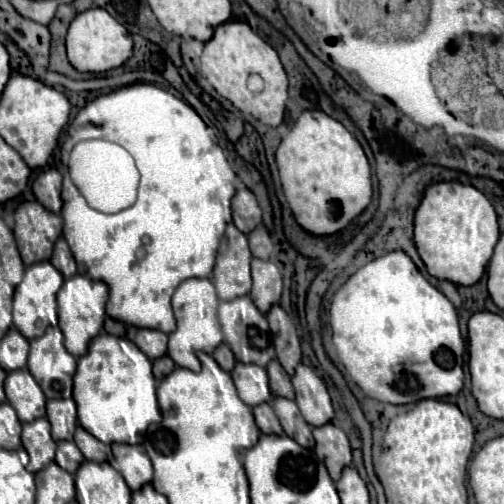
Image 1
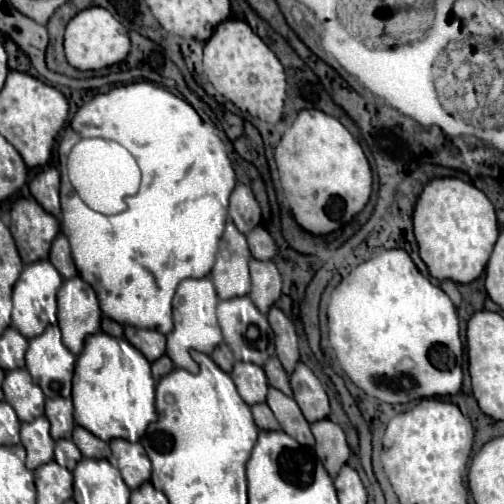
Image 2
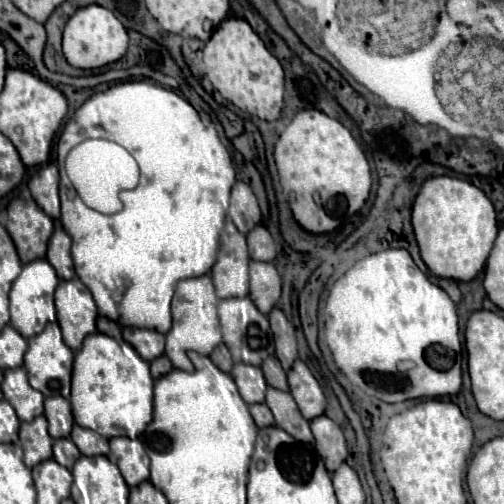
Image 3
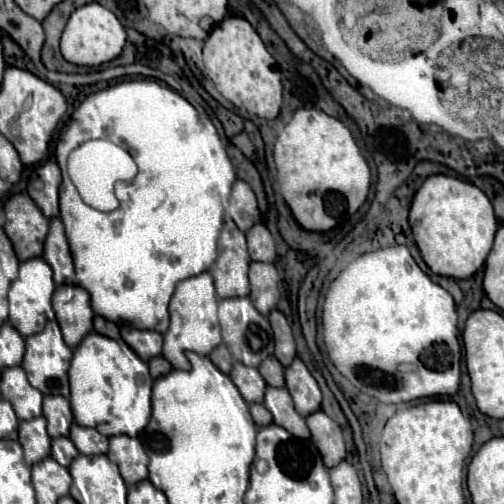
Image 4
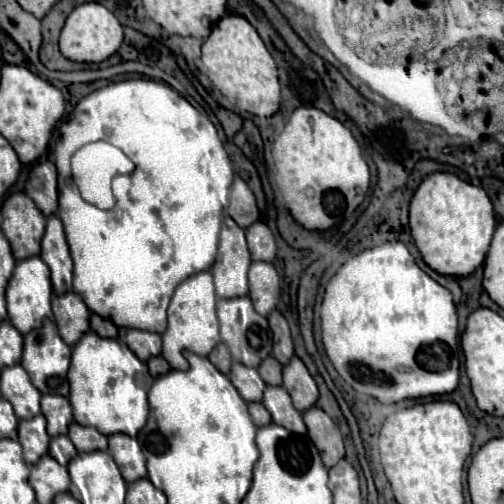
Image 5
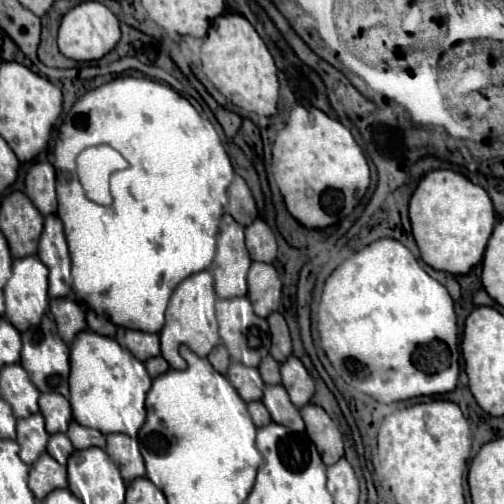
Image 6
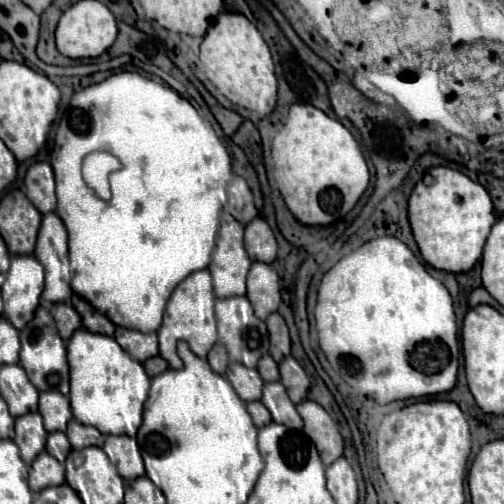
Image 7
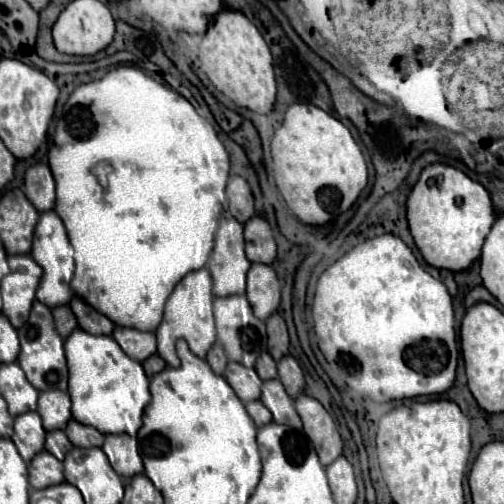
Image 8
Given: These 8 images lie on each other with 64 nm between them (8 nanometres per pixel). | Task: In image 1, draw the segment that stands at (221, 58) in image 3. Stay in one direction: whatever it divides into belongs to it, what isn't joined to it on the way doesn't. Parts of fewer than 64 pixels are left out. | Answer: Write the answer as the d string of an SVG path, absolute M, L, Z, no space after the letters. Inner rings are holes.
M231 2L230 18L224 24L220 24L220 28L216 28L212 40L206 42L206 46L204 46L202 72L208 78L208 82L214 86L214 90L218 94L222 94L226 100L230 100L240 112L252 114L256 120L260 120L266 126L280 126L282 124L284 108L286 108L286 100L288 100L288 78L286 78L286 72L282 68L282 62L270 44L266 44L246 22L238 21L233 17ZM252 76L258 76L262 80L260 90L256 90L252 86Z

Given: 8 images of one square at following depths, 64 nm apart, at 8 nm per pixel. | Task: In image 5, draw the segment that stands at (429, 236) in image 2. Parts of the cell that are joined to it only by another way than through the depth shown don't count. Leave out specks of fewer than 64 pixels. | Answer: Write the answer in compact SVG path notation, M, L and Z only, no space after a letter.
M434 172L424 178L410 202L410 230L424 262L438 274L470 276L482 266L494 230L496 215L488 194L448 172Z

